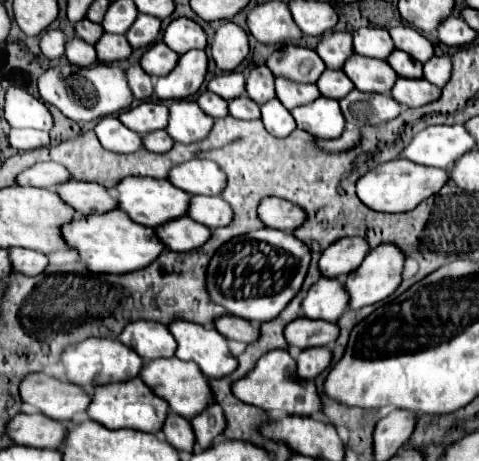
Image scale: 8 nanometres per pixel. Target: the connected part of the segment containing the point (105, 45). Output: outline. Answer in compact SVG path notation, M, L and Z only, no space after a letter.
M103 34L103 38L95 44L95 50L99 62L107 62L107 64L125 60L133 54L133 48L127 44L127 38L117 34Z

